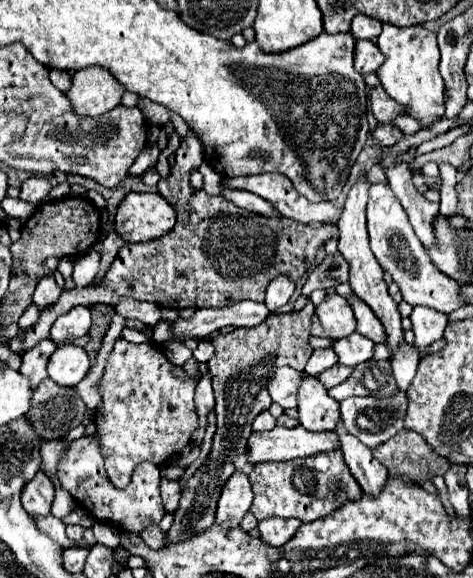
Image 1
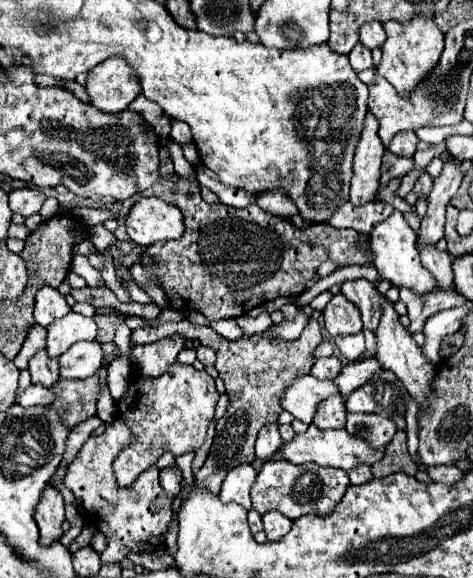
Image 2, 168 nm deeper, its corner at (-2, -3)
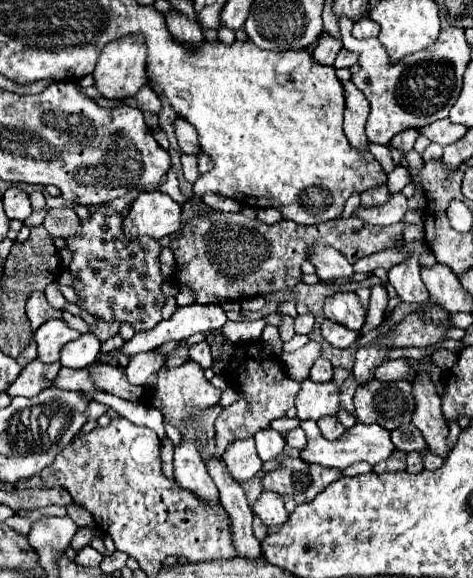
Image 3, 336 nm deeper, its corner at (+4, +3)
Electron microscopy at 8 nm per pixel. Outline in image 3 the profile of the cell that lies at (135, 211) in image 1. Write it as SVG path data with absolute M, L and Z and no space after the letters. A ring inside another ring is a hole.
M142 192L130 206L130 214L124 218L124 234L128 240L140 236L162 238L180 230L182 206L170 196L160 192Z

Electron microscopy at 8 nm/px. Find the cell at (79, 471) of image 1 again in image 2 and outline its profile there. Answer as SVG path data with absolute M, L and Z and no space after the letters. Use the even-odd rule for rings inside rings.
M114 420L108 424L102 436L90 436L88 442L80 448L78 456L68 464L64 486L72 490L76 500L88 512L88 524L94 524L100 532L106 534L108 546L100 554L102 562L120 562L130 552L152 552L166 554L166 534L168 526L174 518L172 500L162 492L158 482L158 468L152 465L136 478L130 488L120 488L114 476L112 462L118 452L132 442L132 432L122 420Z

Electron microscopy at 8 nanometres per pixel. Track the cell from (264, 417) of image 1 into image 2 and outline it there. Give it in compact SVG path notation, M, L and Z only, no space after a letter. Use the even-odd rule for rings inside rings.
M268 424L260 430L256 440L256 458L266 462L272 460L282 448L282 438L278 432L278 424Z

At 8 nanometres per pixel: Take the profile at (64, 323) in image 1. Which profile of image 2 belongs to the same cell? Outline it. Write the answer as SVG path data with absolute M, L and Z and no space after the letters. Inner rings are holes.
M68 312L64 318L54 320L48 326L48 346L46 352L50 358L62 356L78 340L94 340L96 322L82 314Z

